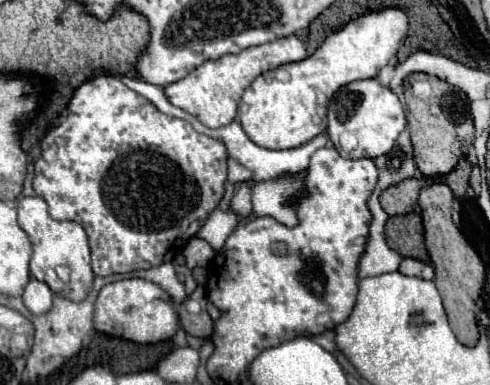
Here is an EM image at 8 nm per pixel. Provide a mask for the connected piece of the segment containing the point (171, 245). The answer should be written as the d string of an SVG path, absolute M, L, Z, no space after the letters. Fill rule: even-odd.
M97 76L91 78L87 82L83 82L71 96L69 104L67 104L67 118L65 122L61 122L59 126L51 128L43 140L41 140L41 156L35 160L35 174L33 174L33 190L37 196L41 196L47 204L49 204L49 214L55 220L73 220L77 224L83 222L83 228L89 236L89 248L91 248L91 268L97 276L109 276L109 274L123 274L123 272L131 272L131 270L143 270L143 268L151 268L151 266L159 266L163 262L171 262L175 258L177 252L181 252L187 244L189 238L193 238L201 224L207 220L207 216L217 208L219 200L223 198L223 184L227 180L227 150L219 140L213 140L209 136L203 136L199 132L193 130L193 126L187 120L179 120L173 116L165 116L163 112L159 112L155 108L155 104L151 104L149 100L145 100L143 96L139 96L137 92L129 90L119 76Z

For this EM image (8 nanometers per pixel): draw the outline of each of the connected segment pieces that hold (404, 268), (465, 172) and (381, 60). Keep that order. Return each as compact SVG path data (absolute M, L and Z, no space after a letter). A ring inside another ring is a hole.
M405 258L401 262L399 272L405 274L405 276L417 276L417 278L425 278L425 280L433 280L433 276L435 276L435 270L433 270L431 264L419 262L415 258Z
M461 158L457 168L443 176L443 182L455 192L457 198L465 198L467 188L469 188L469 176L471 176L471 164L467 158Z
M385 8L379 12L371 12L367 16L351 20L341 30L329 34L325 42L305 60L291 62L285 66L279 66L275 70L269 70L253 80L253 84L243 92L239 102L239 122L245 128L245 134L263 148L297 148L297 144L309 142L313 136L319 136L327 130L327 104L331 96L343 86L353 80L363 78L375 78L377 72L393 58L407 36L407 16L399 8Z

